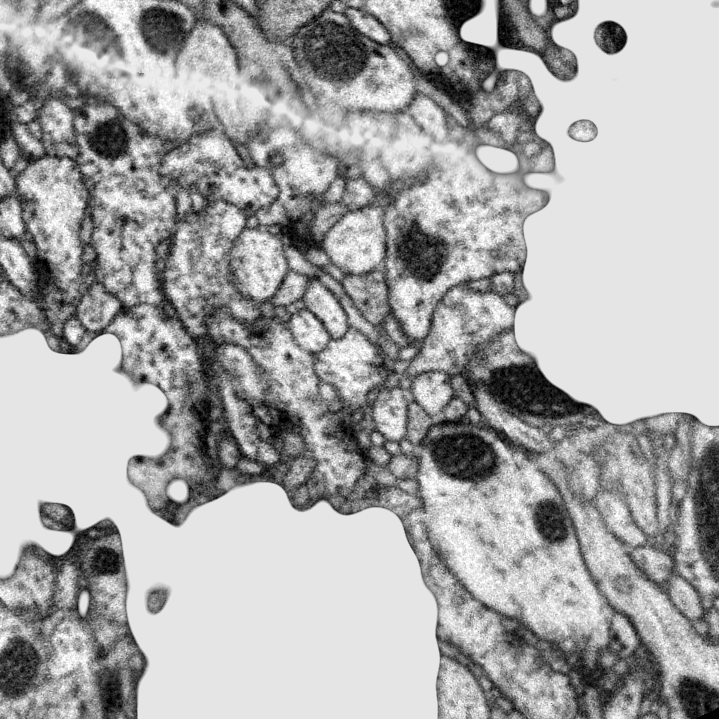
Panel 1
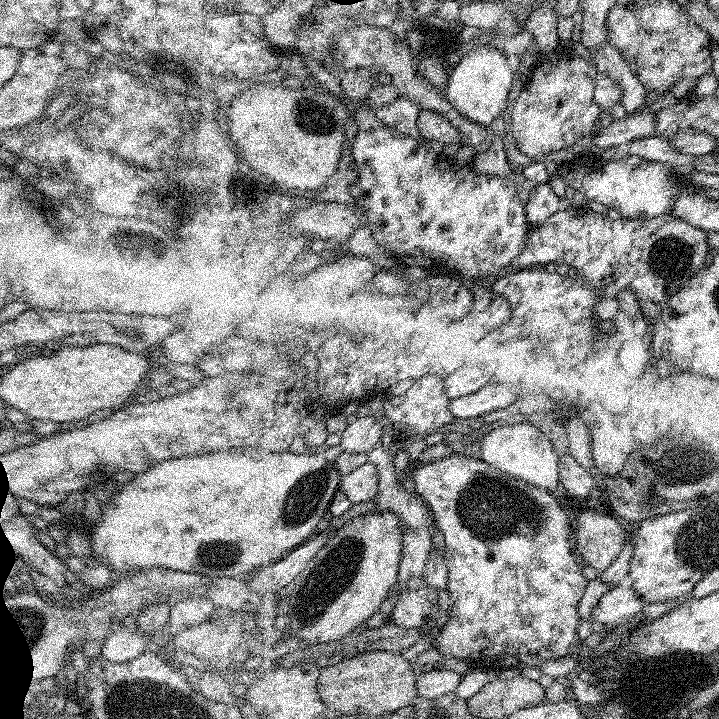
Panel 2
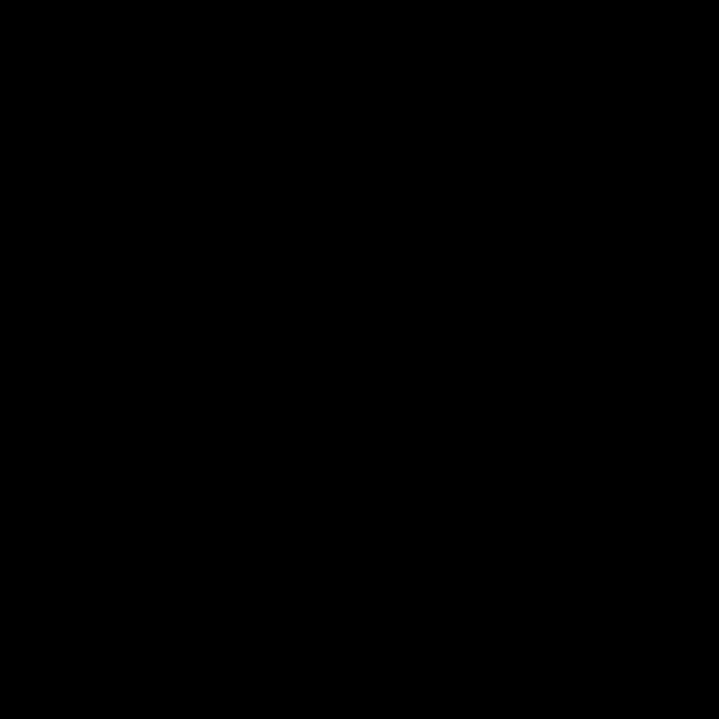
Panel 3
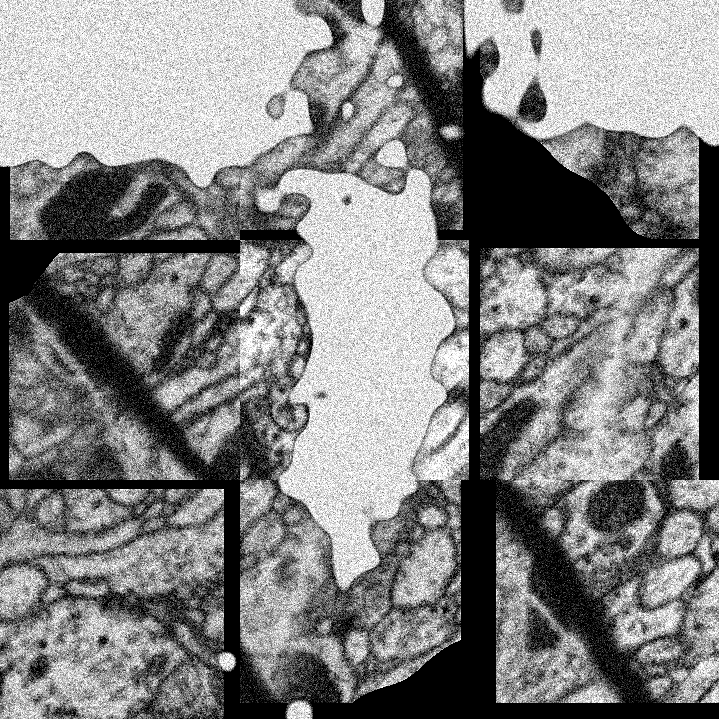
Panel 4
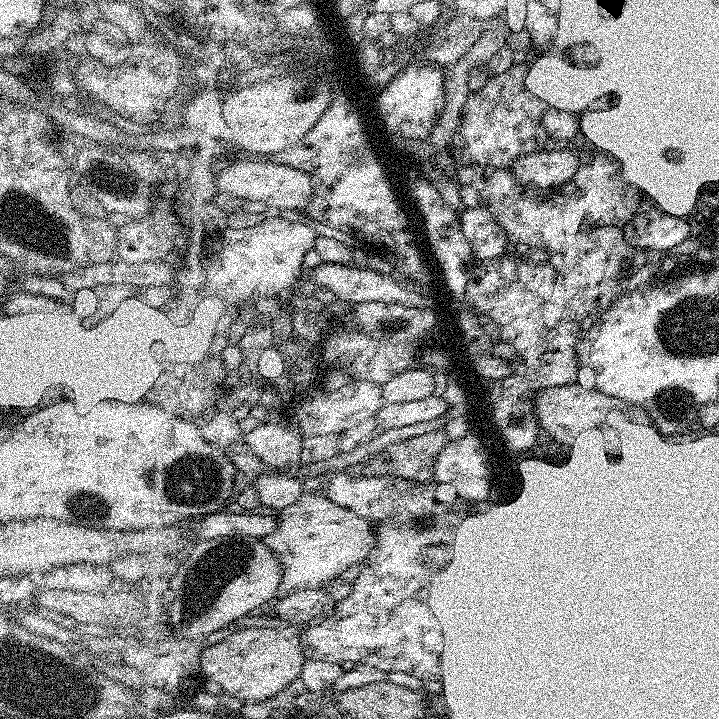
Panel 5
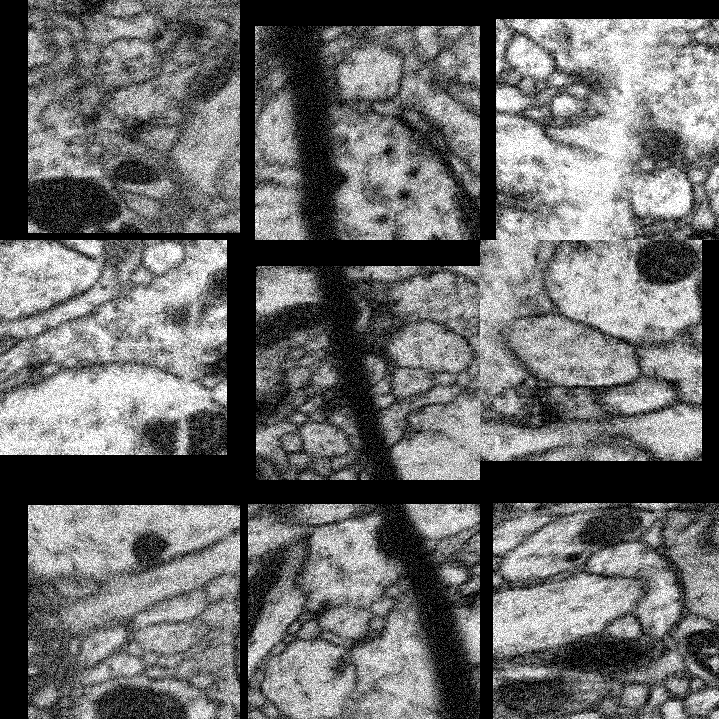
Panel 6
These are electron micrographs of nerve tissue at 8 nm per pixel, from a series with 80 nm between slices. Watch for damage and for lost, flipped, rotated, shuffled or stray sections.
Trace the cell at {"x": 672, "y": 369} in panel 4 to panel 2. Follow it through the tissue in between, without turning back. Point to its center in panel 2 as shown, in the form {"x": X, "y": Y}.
{"x": 676, "y": 552}

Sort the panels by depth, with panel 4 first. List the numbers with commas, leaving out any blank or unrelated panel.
4, 6, 5, 1, 2

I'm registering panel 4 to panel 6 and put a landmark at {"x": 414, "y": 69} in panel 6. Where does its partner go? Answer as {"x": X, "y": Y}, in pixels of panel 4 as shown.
{"x": 47, "y": 555}

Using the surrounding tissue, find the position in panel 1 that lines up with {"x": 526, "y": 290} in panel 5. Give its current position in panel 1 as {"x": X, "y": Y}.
{"x": 122, "y": 241}

